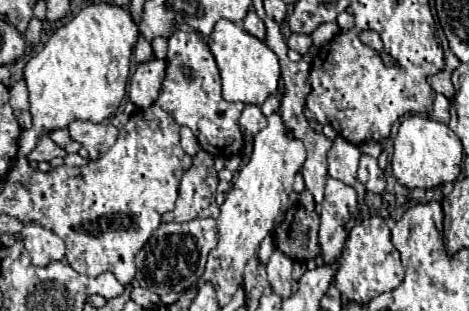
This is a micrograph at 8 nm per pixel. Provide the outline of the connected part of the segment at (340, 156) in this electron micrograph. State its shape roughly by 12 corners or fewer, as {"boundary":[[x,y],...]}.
{"boundary":[[341,136],[327,154],[329,176],[353,186],[359,148]]}

